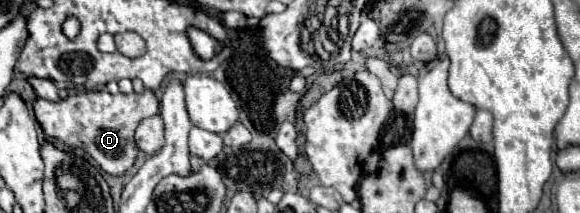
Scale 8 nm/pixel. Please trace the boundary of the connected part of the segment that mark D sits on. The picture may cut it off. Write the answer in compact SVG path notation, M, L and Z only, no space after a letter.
M145 89L143 93L117 93L117 95L111 95L107 91L83 91L83 93L73 93L69 95L69 105L63 105L63 101L47 101L47 99L41 99L37 97L33 101L33 113L45 133L45 137L55 137L59 141L63 141L65 145L71 145L71 147L79 147L83 149L85 153L89 153L105 173L109 175L125 175L125 171L129 171L139 155L139 149L137 149L137 143L135 143L135 129L137 125L145 119L145 117L151 117L159 111L159 101L155 97L153 91Z

